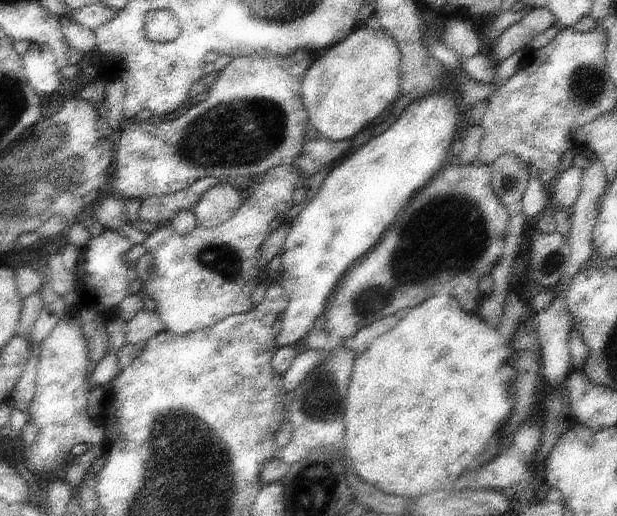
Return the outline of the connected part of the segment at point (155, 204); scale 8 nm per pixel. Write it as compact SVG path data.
M202 178L198 182L194 182L194 186L172 194L172 196L150 196L142 202L140 206L140 222L144 224L152 224L152 222L170 222L178 216L178 212L194 212L194 208L198 206L198 202L202 200L202 196L212 190L218 182L228 182L228 180L216 180L216 178Z

